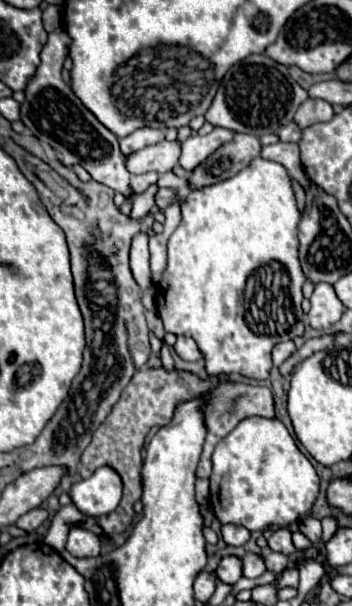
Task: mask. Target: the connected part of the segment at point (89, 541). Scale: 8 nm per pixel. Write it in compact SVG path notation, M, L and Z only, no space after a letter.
M71 528L69 530L69 538L67 538L67 550L75 558L99 556L99 550L101 550L99 536L93 534L87 528Z

